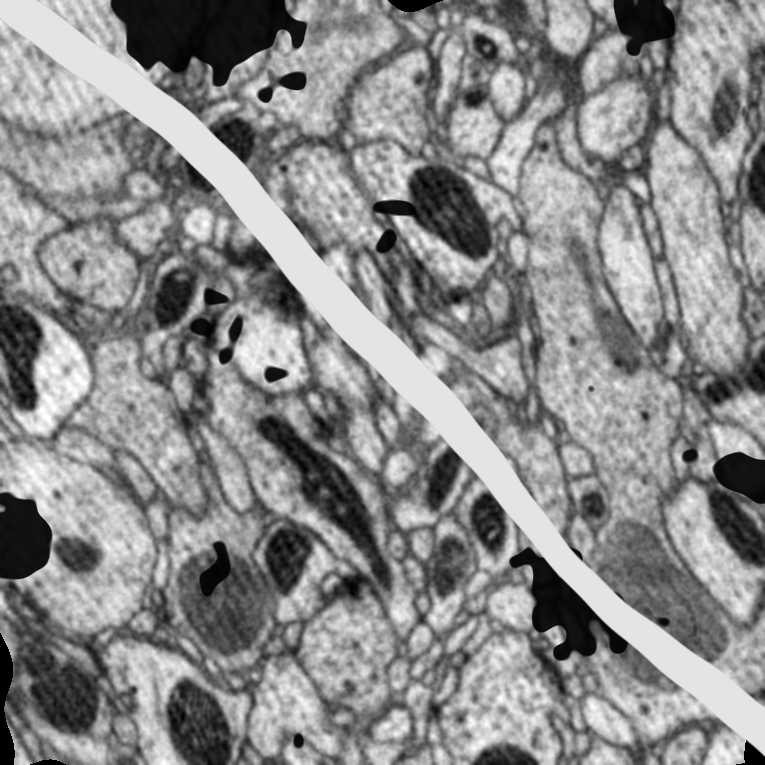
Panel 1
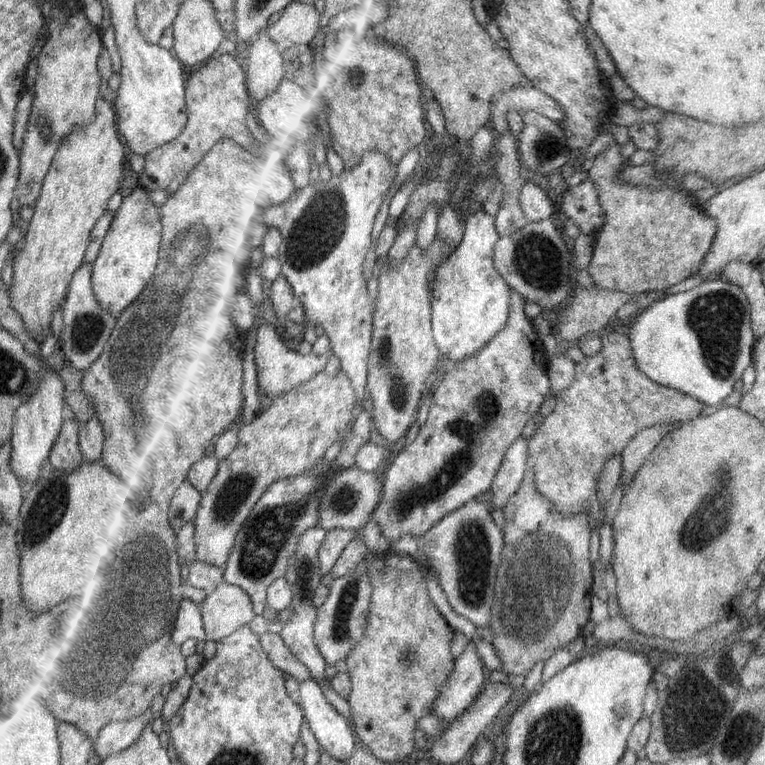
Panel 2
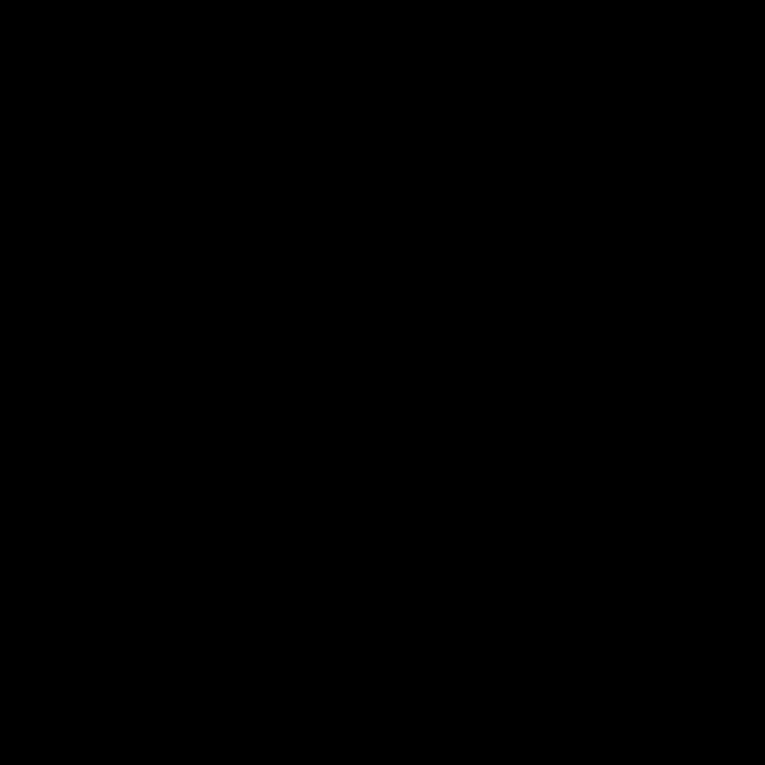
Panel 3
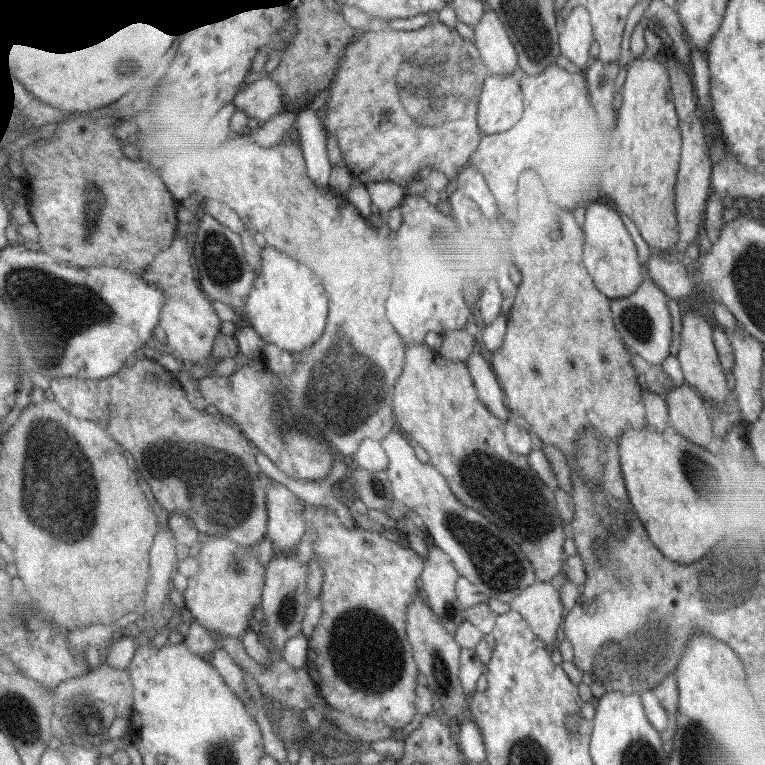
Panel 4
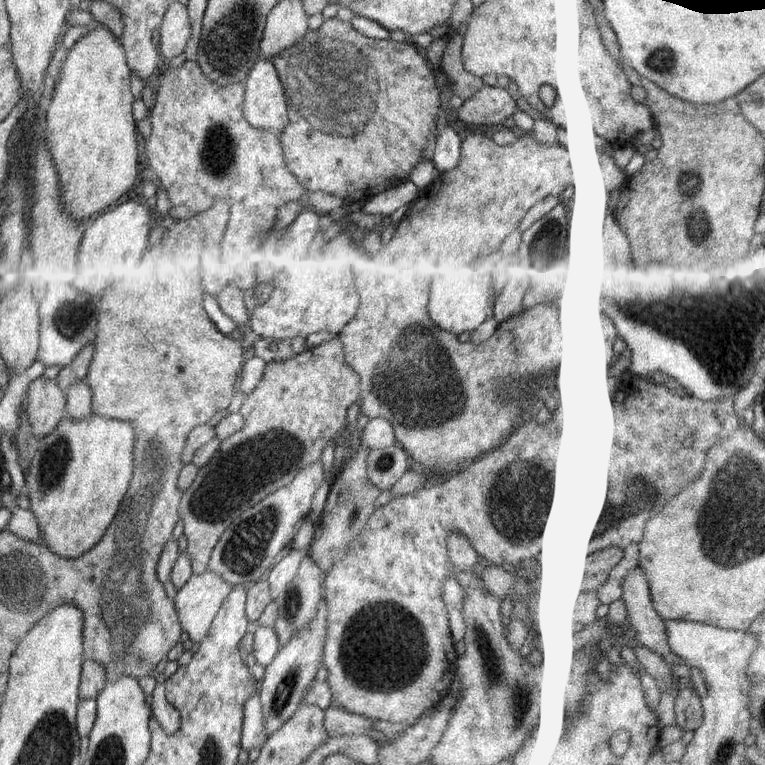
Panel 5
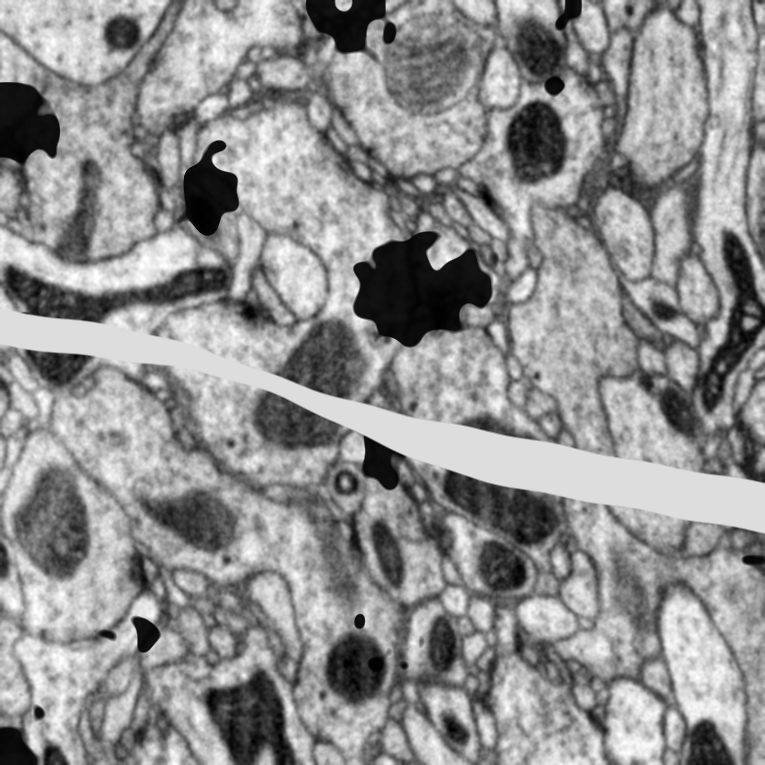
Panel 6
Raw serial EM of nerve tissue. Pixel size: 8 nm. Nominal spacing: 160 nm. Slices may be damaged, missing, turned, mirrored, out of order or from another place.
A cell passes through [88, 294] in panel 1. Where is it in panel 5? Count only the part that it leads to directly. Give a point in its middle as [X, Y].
[693, 203]

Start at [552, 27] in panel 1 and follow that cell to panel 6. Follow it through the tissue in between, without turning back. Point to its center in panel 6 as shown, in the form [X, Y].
[589, 17]

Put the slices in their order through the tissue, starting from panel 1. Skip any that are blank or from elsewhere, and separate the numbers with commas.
1, 2, 4, 5, 6

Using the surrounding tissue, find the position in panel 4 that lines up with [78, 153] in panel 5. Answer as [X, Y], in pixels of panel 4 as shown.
[652, 158]

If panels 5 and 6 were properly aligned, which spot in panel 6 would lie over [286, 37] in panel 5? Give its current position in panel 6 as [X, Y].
[476, 23]

